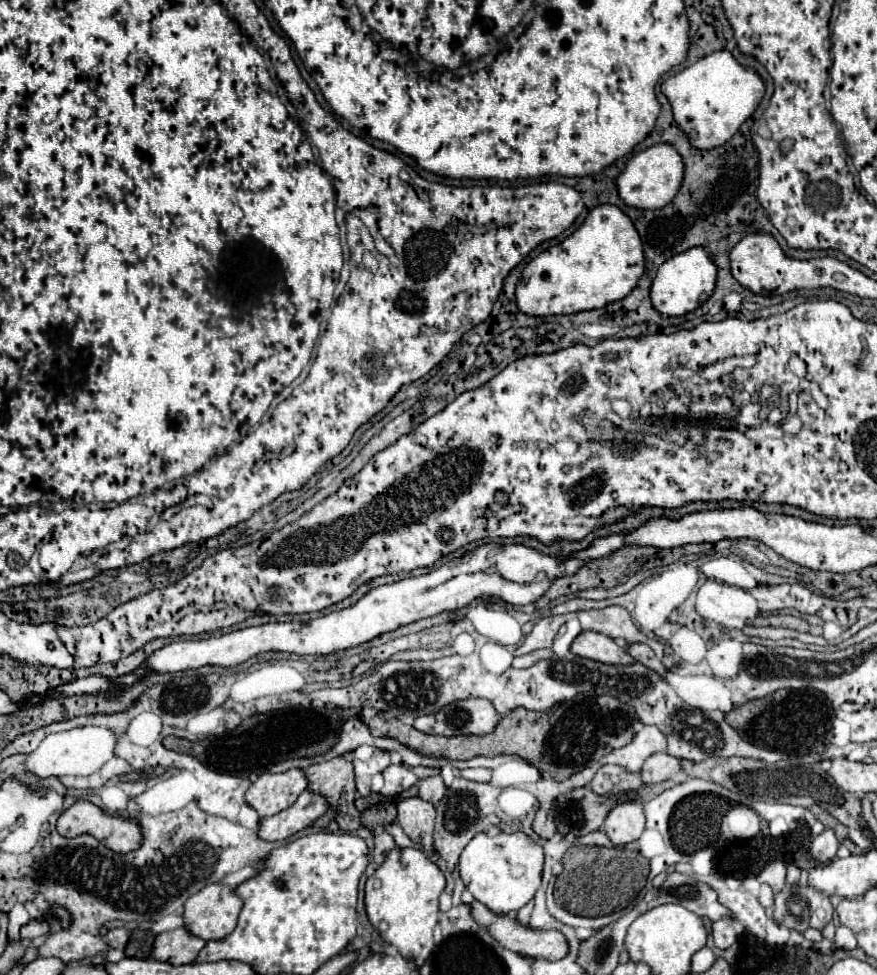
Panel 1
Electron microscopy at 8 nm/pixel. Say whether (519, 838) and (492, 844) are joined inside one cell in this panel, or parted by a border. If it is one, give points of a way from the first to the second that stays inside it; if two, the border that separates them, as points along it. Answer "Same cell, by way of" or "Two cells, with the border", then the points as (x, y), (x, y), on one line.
Same cell, by way of (497, 855)

